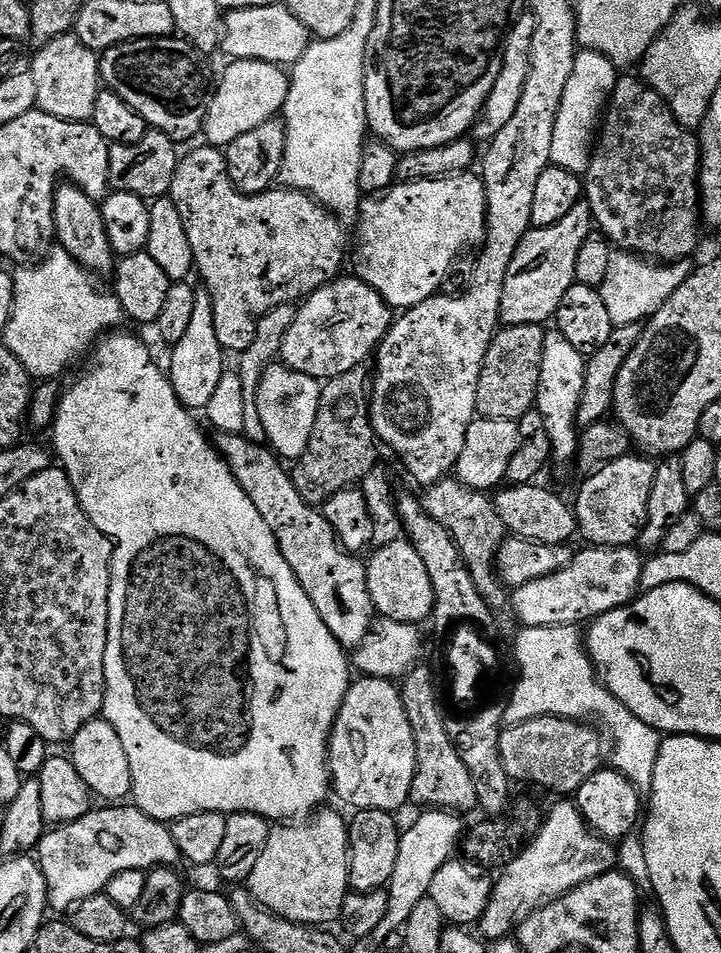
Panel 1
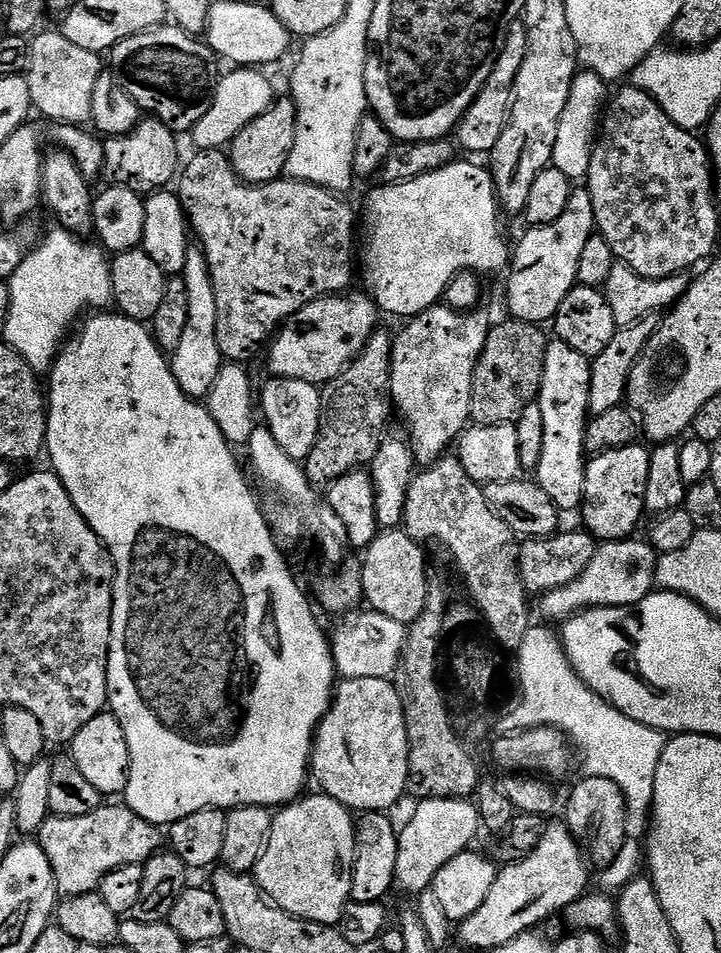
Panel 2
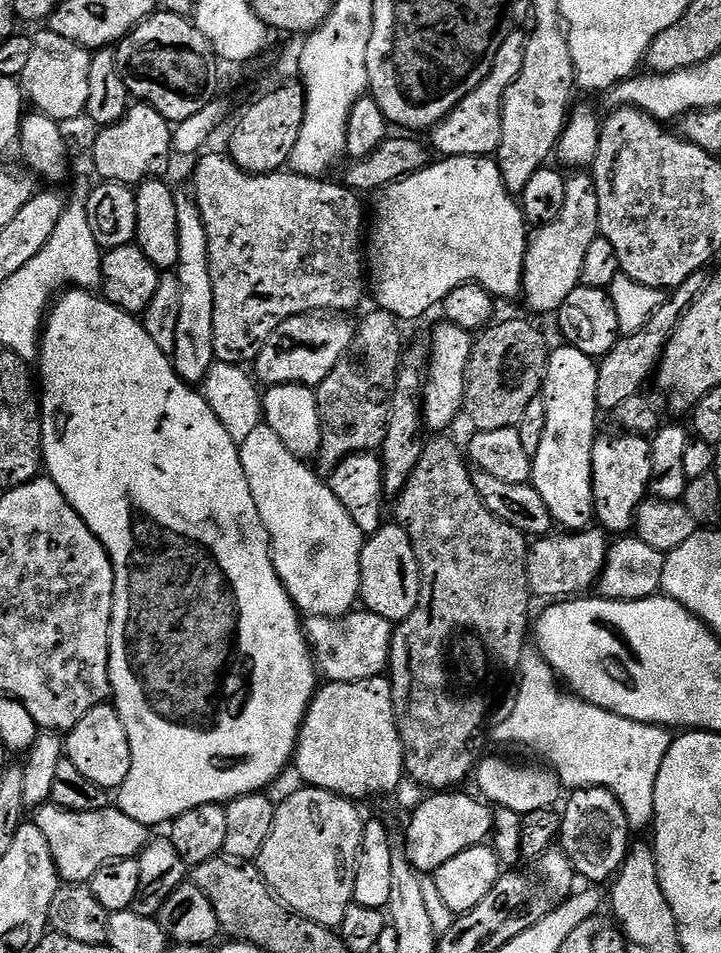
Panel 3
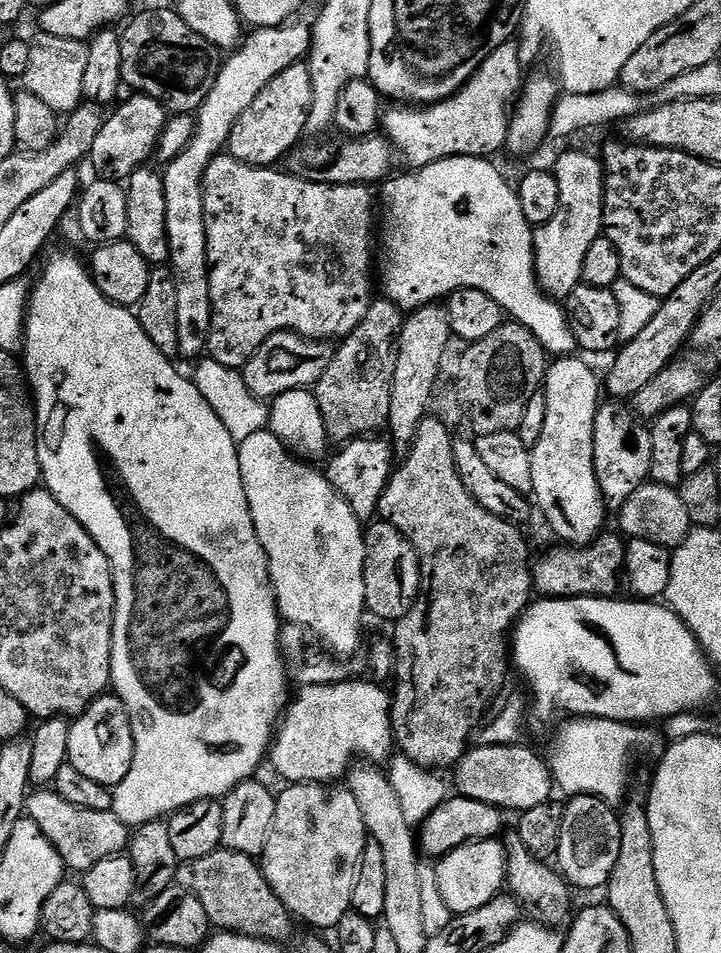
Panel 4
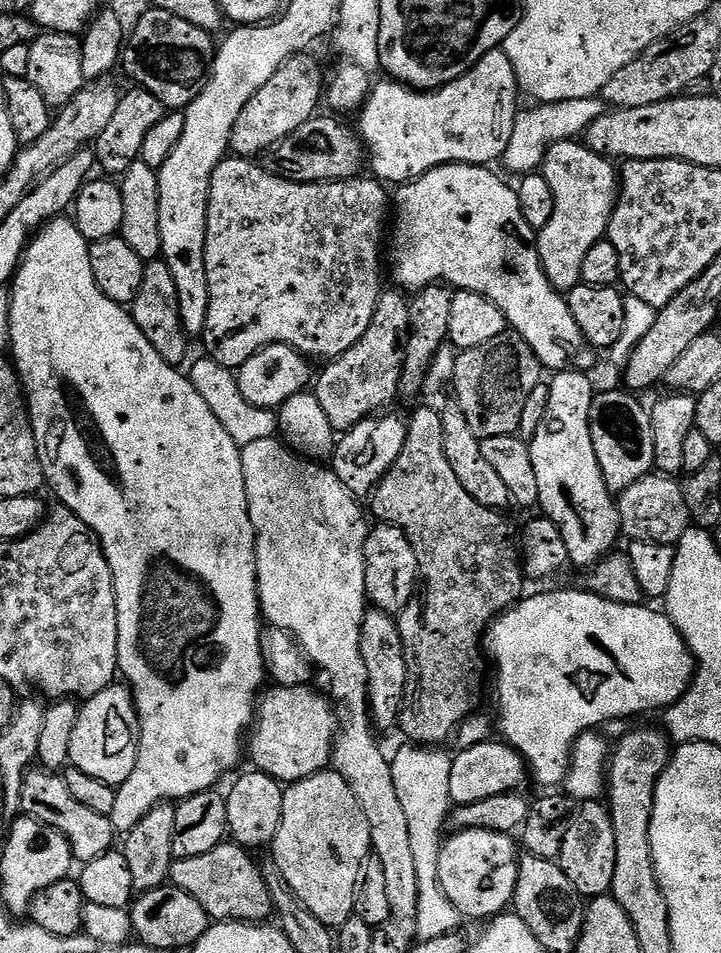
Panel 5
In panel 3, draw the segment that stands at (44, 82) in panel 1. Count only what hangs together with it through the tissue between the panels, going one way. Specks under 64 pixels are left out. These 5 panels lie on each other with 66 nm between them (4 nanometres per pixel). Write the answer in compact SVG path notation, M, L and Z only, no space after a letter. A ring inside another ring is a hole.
M47 30L40 31L32 36L34 50L26 62L26 70L22 70L18 78L27 103L35 111L46 114L57 122L83 117L90 102L92 52L70 42L67 38L61 38L58 34Z

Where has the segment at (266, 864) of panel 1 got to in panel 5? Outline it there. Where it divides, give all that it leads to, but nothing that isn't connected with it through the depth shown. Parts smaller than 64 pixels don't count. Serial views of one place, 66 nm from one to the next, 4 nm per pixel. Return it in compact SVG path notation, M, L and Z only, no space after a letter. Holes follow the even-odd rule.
M325 770L290 784L284 788L282 802L282 822L278 826L278 834L270 845L275 871L280 873L289 890L296 895L326 927L333 930L341 928L356 910L356 887L358 886L358 870L362 870L364 859L372 851L370 838L370 822L366 822L366 814L362 814L362 806L358 798L354 798L354 790L335 770Z

